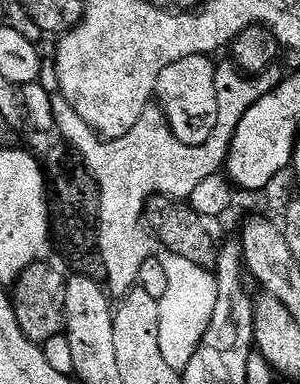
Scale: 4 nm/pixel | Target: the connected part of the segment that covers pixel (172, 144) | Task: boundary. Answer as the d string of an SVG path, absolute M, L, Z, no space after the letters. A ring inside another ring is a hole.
M225 60L217 66L215 92L219 96L219 116L215 130L203 143L193 146L183 144L170 130L169 122L160 105L145 106L138 123L126 136L103 139L87 123L80 121L67 100L57 96L52 99L53 119L56 129L67 139L66 143L87 158L92 171L103 186L103 254L111 272L106 287L115 298L125 297L140 281L143 264L153 258L159 243L152 227L144 221L148 203L152 197L170 197L174 201L187 200L202 180L218 173L229 155L231 140L239 120L263 96L267 96L283 79L277 68L264 70L261 74L246 76Z

